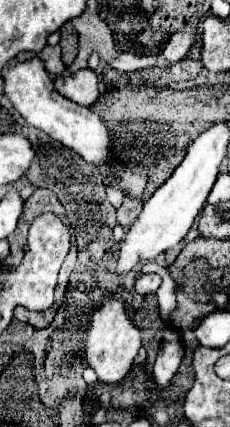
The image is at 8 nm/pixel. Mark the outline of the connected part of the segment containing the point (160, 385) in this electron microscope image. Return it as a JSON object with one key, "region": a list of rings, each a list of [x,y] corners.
{"region":[[[181,342],[161,344],[155,366],[153,366],[153,382],[155,382],[157,390],[165,390],[171,384],[177,368],[181,364],[181,358],[183,358]]]}

